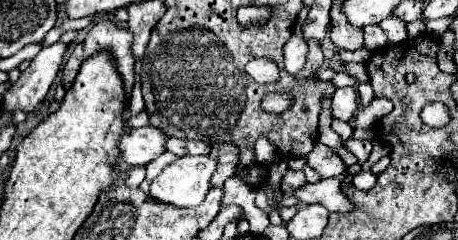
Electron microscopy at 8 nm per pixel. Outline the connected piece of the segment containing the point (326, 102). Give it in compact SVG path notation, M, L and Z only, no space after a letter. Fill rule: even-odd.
M325 98L322 100L322 110L319 117L319 136L317 141L328 145L331 148L341 147L343 142L339 135L332 130L332 110L331 110L331 99Z

